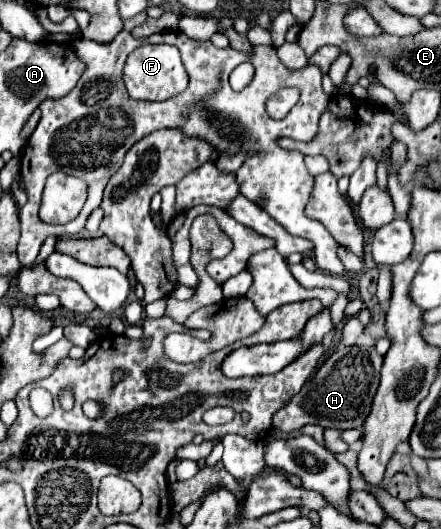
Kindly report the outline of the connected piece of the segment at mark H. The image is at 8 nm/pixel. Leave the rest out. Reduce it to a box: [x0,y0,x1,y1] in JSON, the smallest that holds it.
[272,346,382,432]

